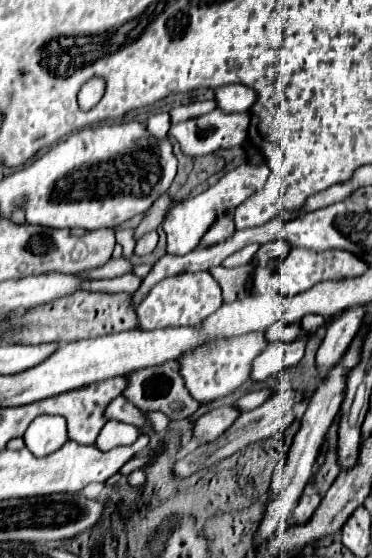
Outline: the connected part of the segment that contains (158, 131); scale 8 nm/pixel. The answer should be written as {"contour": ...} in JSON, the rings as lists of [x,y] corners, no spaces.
{"contour":[[[169,113],[153,115],[153,117],[149,117],[149,121],[147,121],[147,129],[149,129],[149,133],[151,133],[153,137],[157,137],[157,139],[165,139],[165,137],[167,137],[169,125],[171,125]]]}

